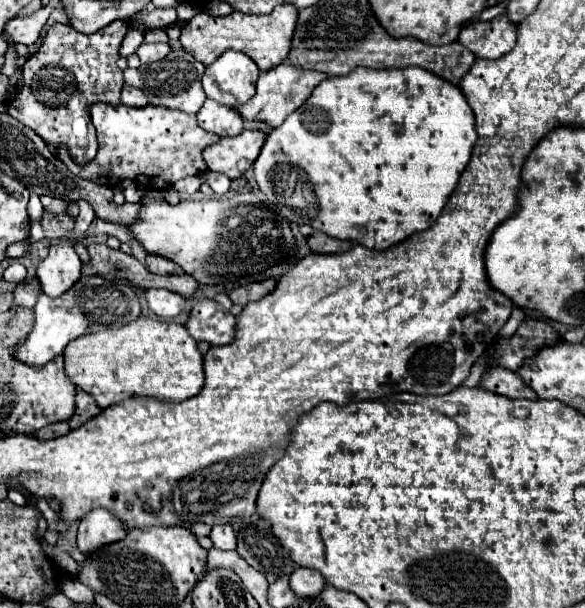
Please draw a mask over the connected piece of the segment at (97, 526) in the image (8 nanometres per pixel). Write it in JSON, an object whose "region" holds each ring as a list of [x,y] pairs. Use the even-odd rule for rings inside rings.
{"region":[[[95,509],[85,519],[81,519],[77,545],[79,551],[91,553],[91,549],[101,549],[103,545],[119,541],[125,535],[127,533],[123,529],[123,523],[115,515],[111,515],[105,509]]]}

